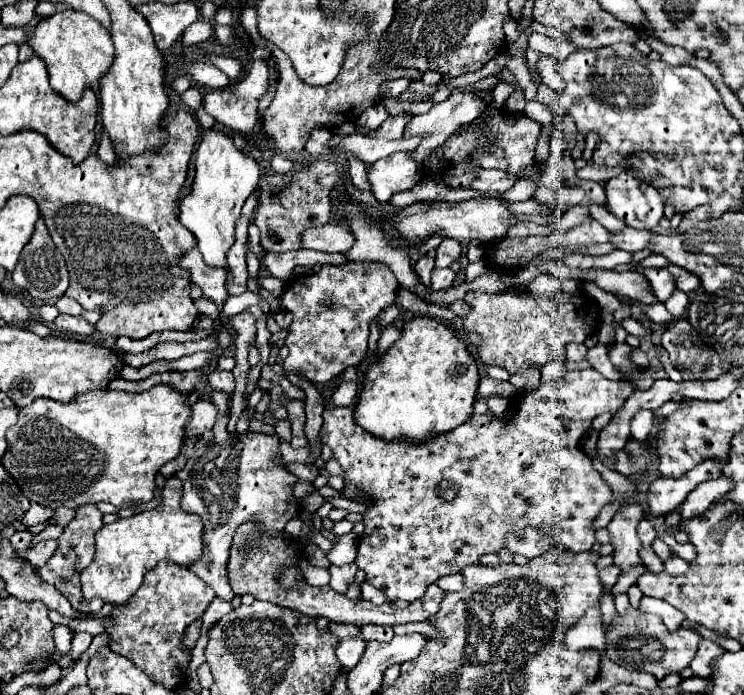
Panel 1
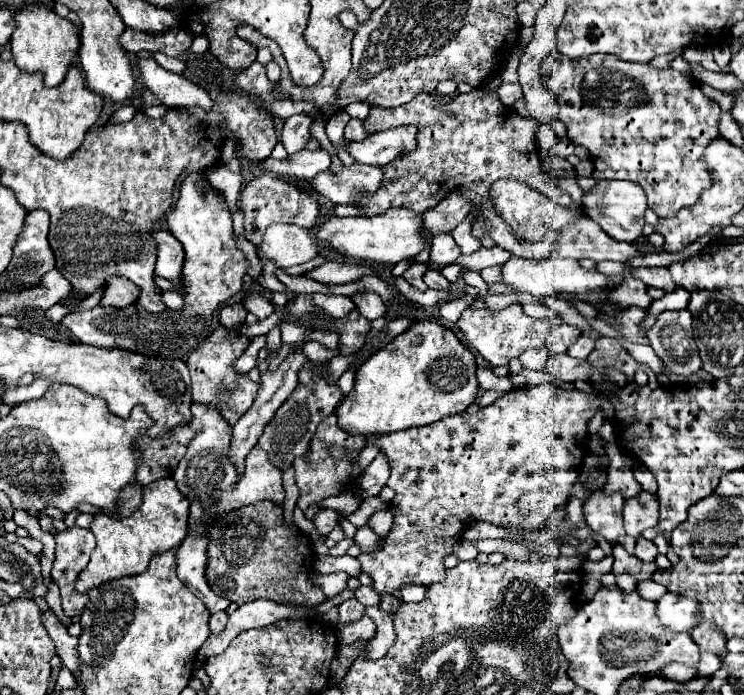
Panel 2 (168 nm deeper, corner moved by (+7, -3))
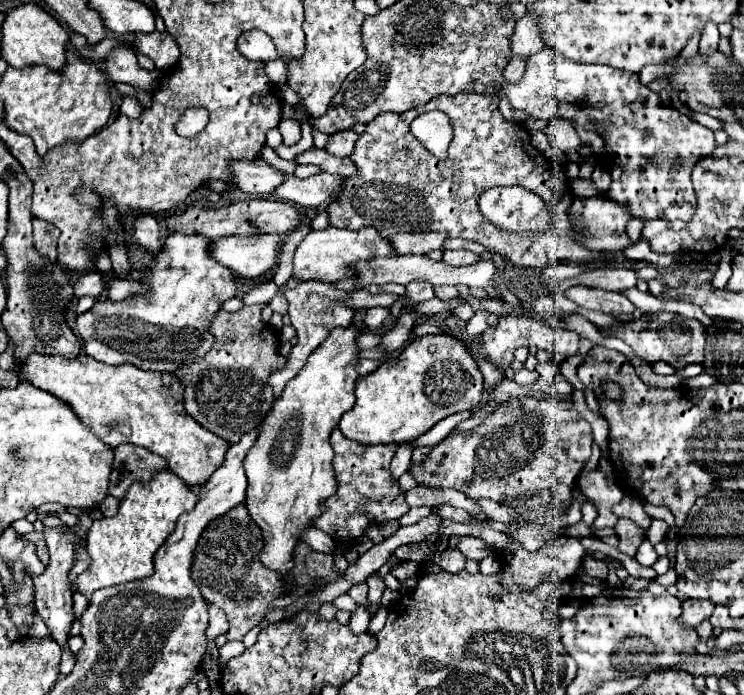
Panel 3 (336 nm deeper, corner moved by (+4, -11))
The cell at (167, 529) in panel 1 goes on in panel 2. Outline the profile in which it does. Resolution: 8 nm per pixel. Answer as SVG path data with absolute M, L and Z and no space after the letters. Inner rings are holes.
M171 477L153 481L143 487L141 505L125 519L113 519L105 513L95 515L89 531L95 535L97 547L93 549L89 565L77 577L77 591L85 593L89 587L97 587L101 581L143 573L155 553L175 549L187 533L189 499L179 493ZM103 575L103 577L101 577Z

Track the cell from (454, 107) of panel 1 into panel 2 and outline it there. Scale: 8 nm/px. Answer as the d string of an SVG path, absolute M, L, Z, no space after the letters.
M397 127L391 131L381 131L375 135L367 135L363 141L355 141L347 145L349 155L363 165L387 165L393 163L401 153L415 149L417 127Z

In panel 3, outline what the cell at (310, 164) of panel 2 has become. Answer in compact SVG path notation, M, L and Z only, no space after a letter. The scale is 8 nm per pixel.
M262 157L252 159L248 163L232 163L230 167L232 183L236 183L242 191L252 195L268 195L288 179L288 175L266 163Z

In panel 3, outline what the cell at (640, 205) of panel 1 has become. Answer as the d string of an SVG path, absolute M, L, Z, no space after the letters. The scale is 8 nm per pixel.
M596 195L596 197L576 197L574 203L572 203L572 207L570 207L570 219L572 219L574 227L578 229L578 233L580 233L580 229L582 229L584 237L588 237L592 249L608 251L608 253L618 255L618 253L622 253L626 247L630 247L630 237L628 237L628 233L626 233L626 223L632 219L632 213L630 213L630 207L628 207L626 203L618 203L618 201L606 199L606 197L602 197L602 195Z

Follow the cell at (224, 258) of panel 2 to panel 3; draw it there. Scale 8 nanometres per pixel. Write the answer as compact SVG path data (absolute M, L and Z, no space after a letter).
M182 231L172 233L164 241L164 251L154 259L156 263L152 265L150 273L140 279L142 283L150 285L150 291L146 295L132 295L120 303L98 301L88 313L76 319L78 333L84 341L84 353L108 365L130 363L140 369L166 373L174 373L176 369L190 365L206 355L214 343L214 335L210 333L212 319L216 317L222 303L226 299L232 299L236 293L236 275L228 267L220 265L208 251L212 251L212 241L208 237L198 233L186 235Z

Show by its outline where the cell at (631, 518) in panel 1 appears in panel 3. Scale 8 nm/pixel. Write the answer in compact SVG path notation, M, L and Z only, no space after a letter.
M588 473L586 477L580 479L580 489L594 503L594 507L598 511L598 517L594 519L594 523L590 527L592 529L616 527L618 515L612 511L612 507L622 501L624 487L610 481L608 475L604 475L604 473Z

